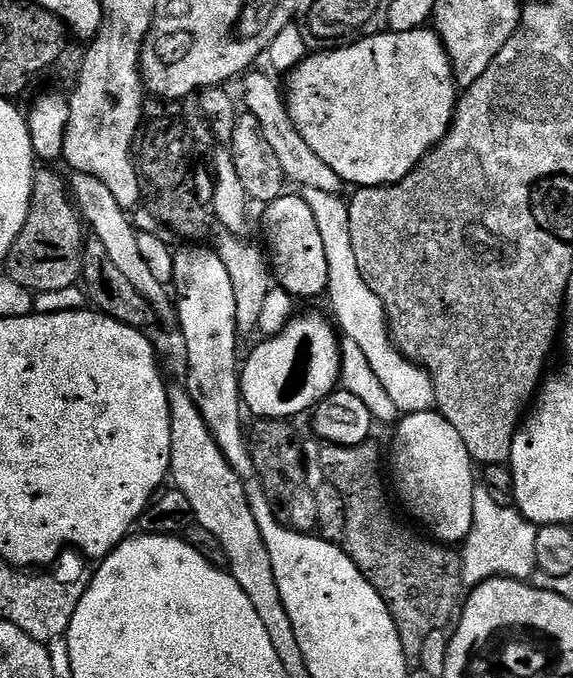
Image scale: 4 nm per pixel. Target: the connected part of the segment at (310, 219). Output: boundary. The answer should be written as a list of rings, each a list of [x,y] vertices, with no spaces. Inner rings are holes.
[[[303,195],[279,196],[274,202],[267,204],[263,212],[264,240],[268,243],[266,252],[270,257],[270,272],[275,283],[293,298],[300,299],[301,296],[308,300],[311,296],[323,297],[328,291],[326,246],[322,246],[318,222],[314,219],[310,206],[306,206]]]

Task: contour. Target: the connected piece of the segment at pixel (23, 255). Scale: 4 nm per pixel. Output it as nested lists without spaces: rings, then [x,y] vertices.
[[[51,167],[41,168],[32,178],[28,217],[6,261],[7,276],[33,294],[77,283],[84,271],[86,243],[86,225],[72,199],[69,181],[51,172]]]

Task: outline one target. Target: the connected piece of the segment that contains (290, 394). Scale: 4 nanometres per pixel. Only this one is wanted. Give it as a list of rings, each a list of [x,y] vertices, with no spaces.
[[[316,312],[309,316],[299,316],[289,320],[278,336],[261,339],[261,344],[249,356],[247,353],[243,361],[240,370],[240,394],[243,407],[253,417],[291,421],[292,416],[300,416],[303,412],[311,413],[316,405],[336,391],[341,383],[341,337],[333,321],[327,315],[319,316]]]

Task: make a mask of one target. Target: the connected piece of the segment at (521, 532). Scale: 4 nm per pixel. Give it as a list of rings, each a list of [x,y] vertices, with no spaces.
[[[487,486],[474,490],[474,526],[463,542],[460,552],[462,578],[465,585],[475,586],[494,576],[508,576],[512,580],[533,579],[536,566],[536,529],[515,507],[507,508]]]

